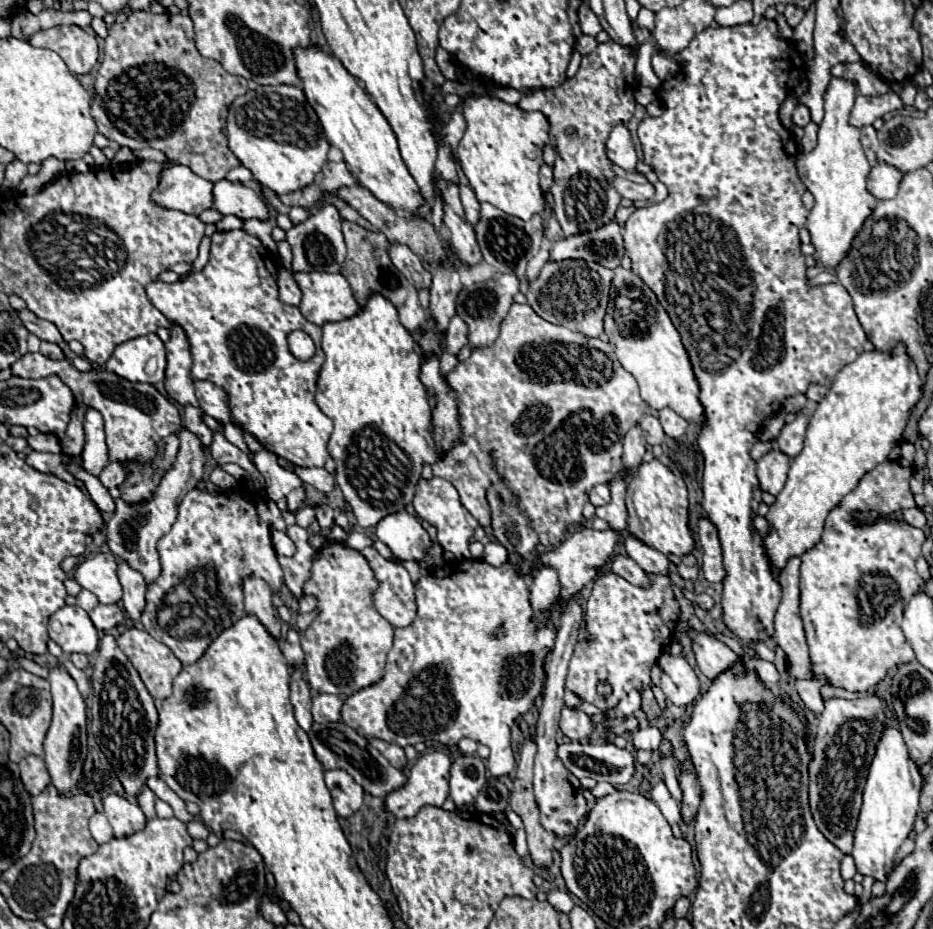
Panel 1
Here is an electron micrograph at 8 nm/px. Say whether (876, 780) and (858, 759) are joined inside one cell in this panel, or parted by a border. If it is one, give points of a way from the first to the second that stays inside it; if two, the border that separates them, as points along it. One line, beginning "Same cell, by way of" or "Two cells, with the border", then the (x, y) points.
Two cells, with the border (851, 854), (854, 847), (854, 834), (862, 807), (862, 794), (868, 770), (873, 760), (878, 740), (881, 738), (882, 728), (886, 724)

